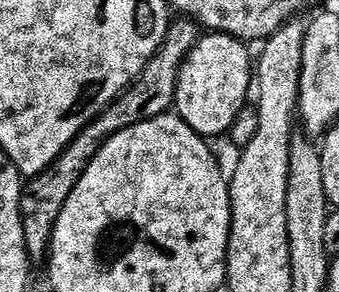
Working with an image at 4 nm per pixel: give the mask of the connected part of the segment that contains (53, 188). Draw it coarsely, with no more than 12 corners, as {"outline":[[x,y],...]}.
{"outline":[[172,19],[138,76],[24,183],[28,261],[42,261],[69,190],[117,130],[174,105],[199,41]]}

